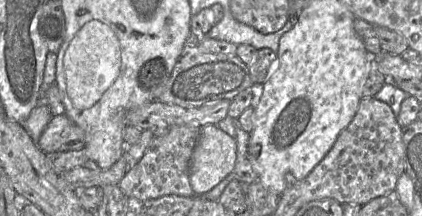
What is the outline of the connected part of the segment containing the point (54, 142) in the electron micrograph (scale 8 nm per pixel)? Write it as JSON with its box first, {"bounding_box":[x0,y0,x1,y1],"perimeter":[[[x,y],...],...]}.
{"bounding_box":[37,114,84,154],"perimeter":[[[65,114],[52,116],[37,142],[46,154],[81,150],[84,145],[84,131]]]}

